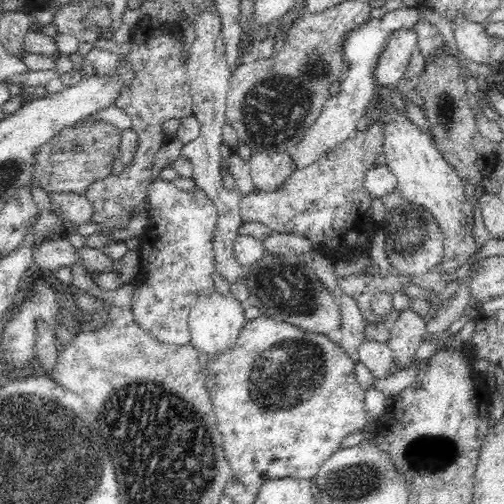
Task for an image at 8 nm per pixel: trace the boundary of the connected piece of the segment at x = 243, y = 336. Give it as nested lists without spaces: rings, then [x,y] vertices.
[[[262,315],[246,321],[231,349],[209,356],[208,366],[204,369],[204,373],[206,376],[205,388],[208,389],[211,396],[217,425],[222,433],[227,461],[231,466],[233,476],[245,485],[252,484],[252,486],[260,489],[260,486],[268,480],[280,480],[280,478],[288,477],[298,480],[314,478],[314,476],[317,476],[322,462],[326,458],[330,458],[336,450],[340,450],[342,440],[348,434],[360,433],[369,421],[367,408],[364,405],[365,390],[358,383],[353,358],[339,344],[332,343],[326,335],[298,328],[287,320],[278,320],[273,315],[270,315],[270,317]]]

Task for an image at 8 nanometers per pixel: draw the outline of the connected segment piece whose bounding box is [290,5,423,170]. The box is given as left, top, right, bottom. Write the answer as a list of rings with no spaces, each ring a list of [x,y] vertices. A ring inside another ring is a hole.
[[[405,5],[397,10],[388,11],[381,18],[370,17],[365,23],[361,24],[362,26],[354,28],[348,34],[348,38],[342,45],[344,60],[341,77],[339,78],[339,82],[341,82],[340,92],[331,96],[325,102],[322,114],[306,131],[304,138],[293,147],[290,156],[294,161],[295,170],[311,165],[320,156],[334,150],[336,145],[352,137],[357,130],[358,120],[364,116],[366,109],[369,107],[372,95],[378,92],[374,70],[376,70],[378,58],[388,44],[390,36],[400,28],[413,28],[414,23],[422,17],[418,6],[408,7]]]

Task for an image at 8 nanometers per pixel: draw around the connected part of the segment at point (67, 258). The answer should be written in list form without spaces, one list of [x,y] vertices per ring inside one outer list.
[[[48,238],[43,240],[33,252],[34,262],[40,273],[53,274],[62,267],[82,265],[81,256],[77,254],[78,248],[63,238]]]

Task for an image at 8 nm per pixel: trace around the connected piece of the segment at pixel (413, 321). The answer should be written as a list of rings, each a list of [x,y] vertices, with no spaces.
[[[412,310],[400,311],[397,320],[390,326],[388,346],[392,349],[395,365],[402,368],[410,366],[415,360],[415,353],[421,344],[422,336],[427,333],[424,317]]]

